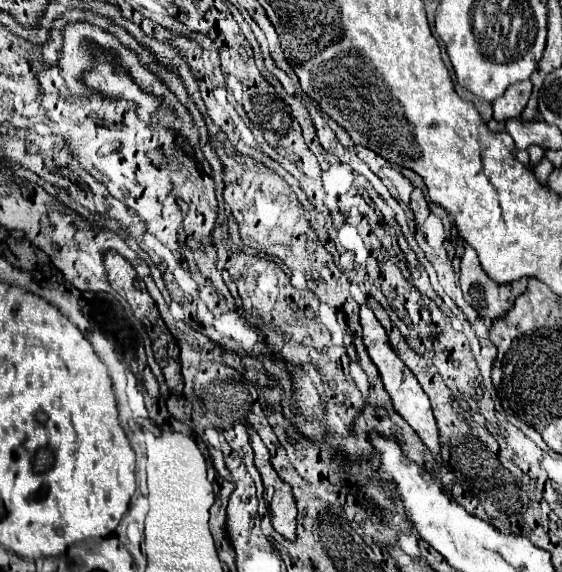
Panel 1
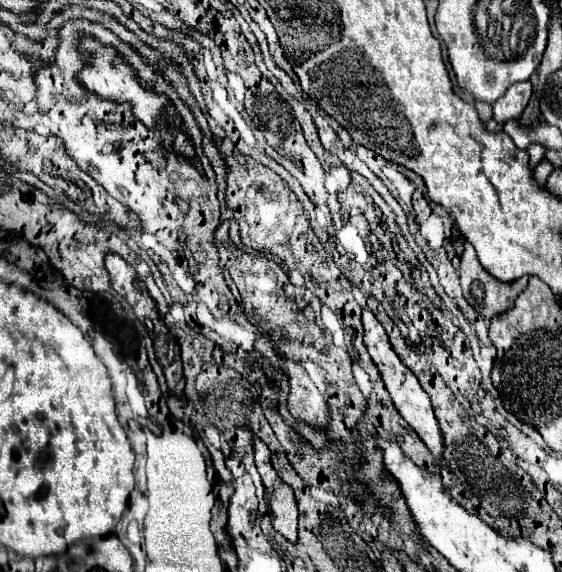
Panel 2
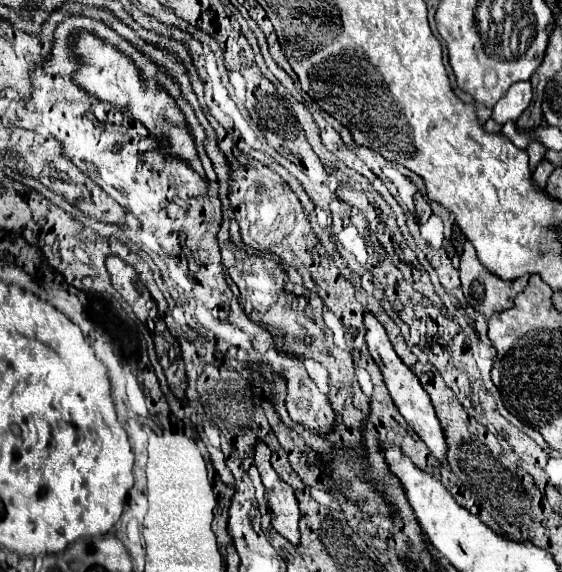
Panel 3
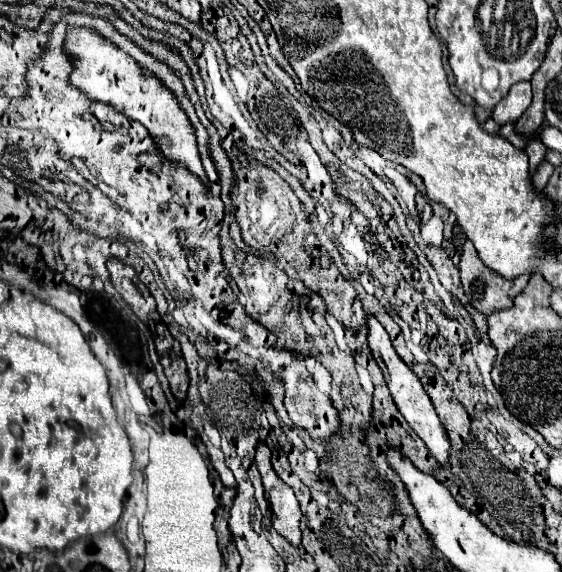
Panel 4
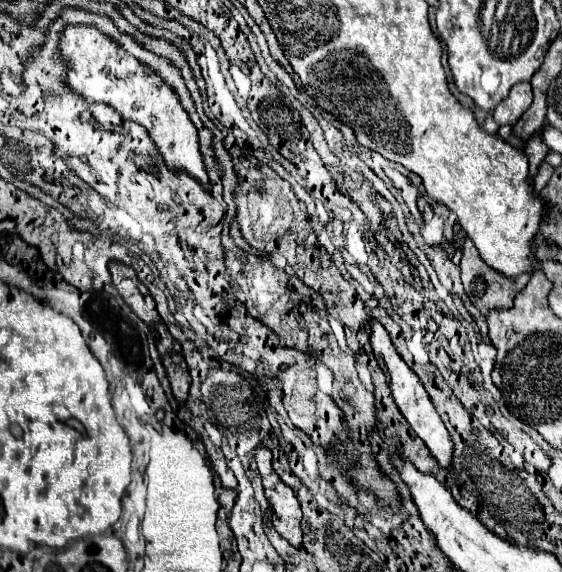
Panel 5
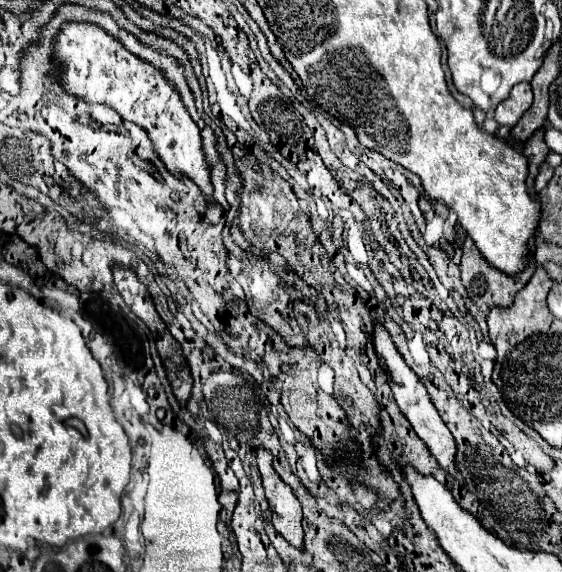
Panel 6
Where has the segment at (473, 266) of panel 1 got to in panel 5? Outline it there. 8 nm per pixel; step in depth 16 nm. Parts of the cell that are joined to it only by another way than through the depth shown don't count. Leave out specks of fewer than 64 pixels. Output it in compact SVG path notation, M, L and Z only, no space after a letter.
M466 238L462 246L462 284L468 298L480 308L482 314L488 314L492 308L510 308L514 296L528 284L532 272L508 278L500 276L498 270L492 270L478 254L474 242Z

